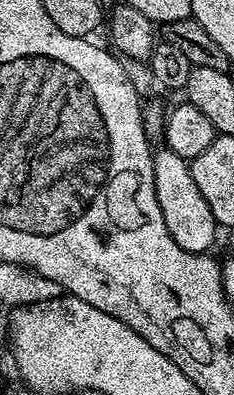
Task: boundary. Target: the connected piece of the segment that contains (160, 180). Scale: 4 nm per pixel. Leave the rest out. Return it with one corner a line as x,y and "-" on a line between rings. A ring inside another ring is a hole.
160,147
153,152
153,186
156,190
156,201
164,218
169,235
184,251
192,254
207,253
212,249
216,239
218,224
208,203
193,182
189,162
172,150

